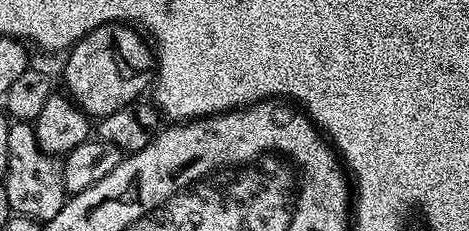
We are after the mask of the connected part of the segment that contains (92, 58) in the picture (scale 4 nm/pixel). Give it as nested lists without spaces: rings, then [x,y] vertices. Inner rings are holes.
[[[130,24],[97,26],[97,30],[80,36],[66,56],[63,84],[68,89],[64,89],[89,118],[109,116],[114,111],[134,104],[146,88],[148,91],[152,87],[155,53],[152,45],[141,35],[140,29]]]

